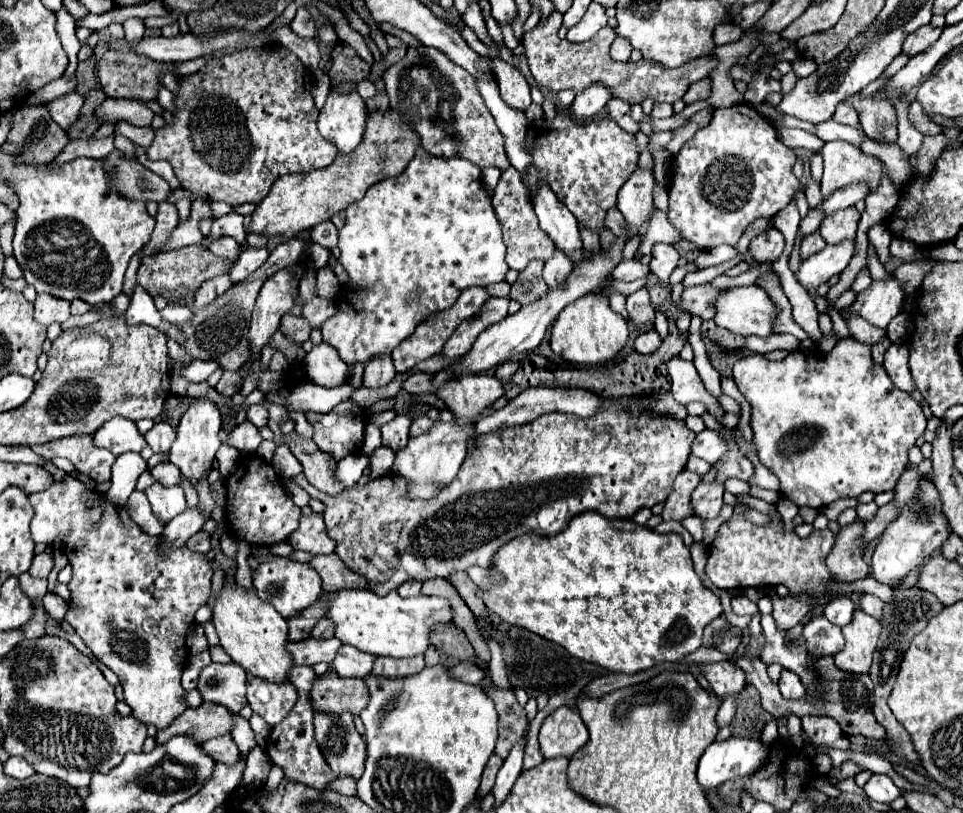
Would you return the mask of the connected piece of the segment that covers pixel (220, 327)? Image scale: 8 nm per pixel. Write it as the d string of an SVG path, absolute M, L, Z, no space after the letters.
M300 237L280 243L270 253L270 257L264 261L264 267L254 271L248 279L244 279L244 283L234 283L224 295L214 299L214 303L202 307L202 309L194 309L194 315L190 321L176 325L184 337L184 341L180 343L184 347L184 351L194 359L216 361L222 369L238 371L252 355L250 341L248 341L248 327L250 327L250 315L252 315L252 309L254 309L254 303L258 297L258 291L262 289L266 279L270 279L276 271L298 261L300 255L302 255L302 239Z

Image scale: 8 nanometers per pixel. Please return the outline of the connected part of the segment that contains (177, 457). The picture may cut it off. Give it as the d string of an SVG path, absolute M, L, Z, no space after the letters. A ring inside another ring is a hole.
M208 397L194 399L190 403L190 407L186 409L186 413L182 415L182 419L178 423L178 437L170 449L170 463L174 463L184 477L192 479L192 483L196 483L206 471L210 471L214 455L216 455L218 447L222 445L220 435L218 435L220 427L222 427L222 421L220 421L218 405L214 401L210 401Z

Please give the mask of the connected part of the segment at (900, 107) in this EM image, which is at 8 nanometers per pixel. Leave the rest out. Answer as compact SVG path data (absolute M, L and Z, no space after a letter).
M898 99L894 107L898 111L898 141L896 143L900 145L906 157L911 157L919 151L924 137L908 121L908 103L904 99Z

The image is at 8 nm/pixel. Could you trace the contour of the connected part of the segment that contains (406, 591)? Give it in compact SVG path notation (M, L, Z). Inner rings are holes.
M406 581L398 587L398 593L402 597L414 597L414 595L420 595L420 587L422 587L422 581Z

